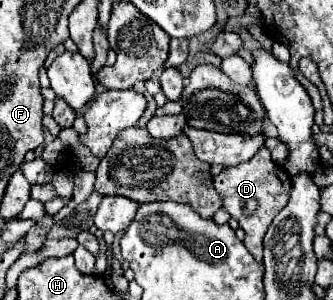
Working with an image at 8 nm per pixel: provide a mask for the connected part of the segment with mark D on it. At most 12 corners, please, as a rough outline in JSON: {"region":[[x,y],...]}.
{"region":[[267,147],[213,185],[257,263],[291,177]]}

